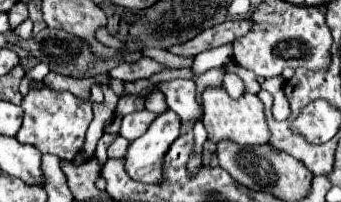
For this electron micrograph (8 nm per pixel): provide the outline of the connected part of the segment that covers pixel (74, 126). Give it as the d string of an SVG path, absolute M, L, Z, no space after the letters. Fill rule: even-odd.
M37 81L21 101L23 125L17 133L17 141L37 147L41 153L51 153L63 161L73 163L77 153L83 151L85 133L93 119L91 103L75 97L69 91L53 91L47 83Z

